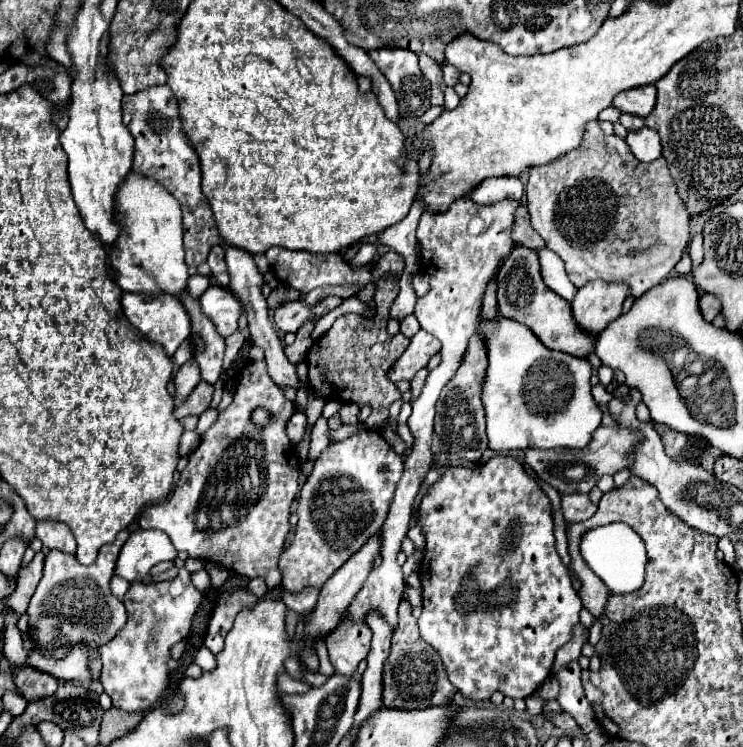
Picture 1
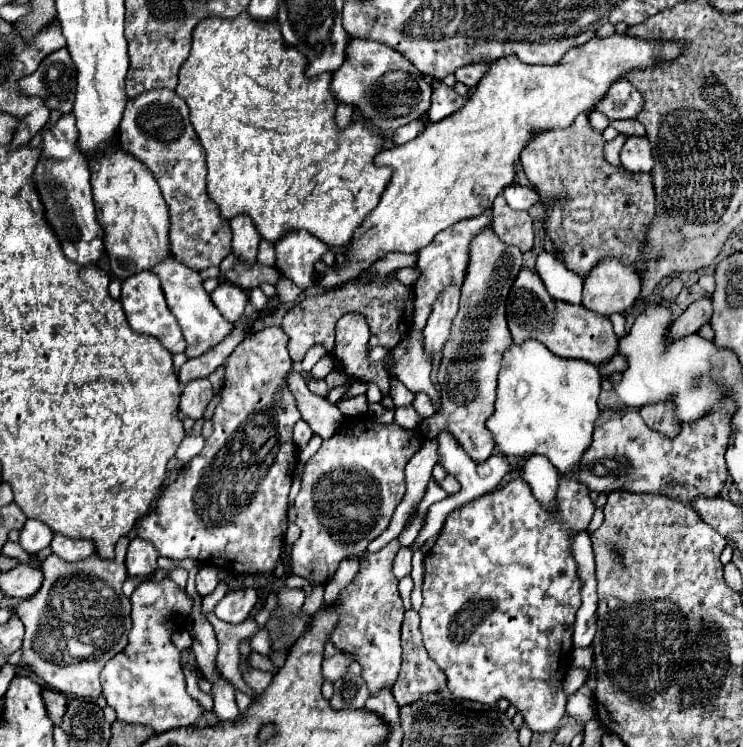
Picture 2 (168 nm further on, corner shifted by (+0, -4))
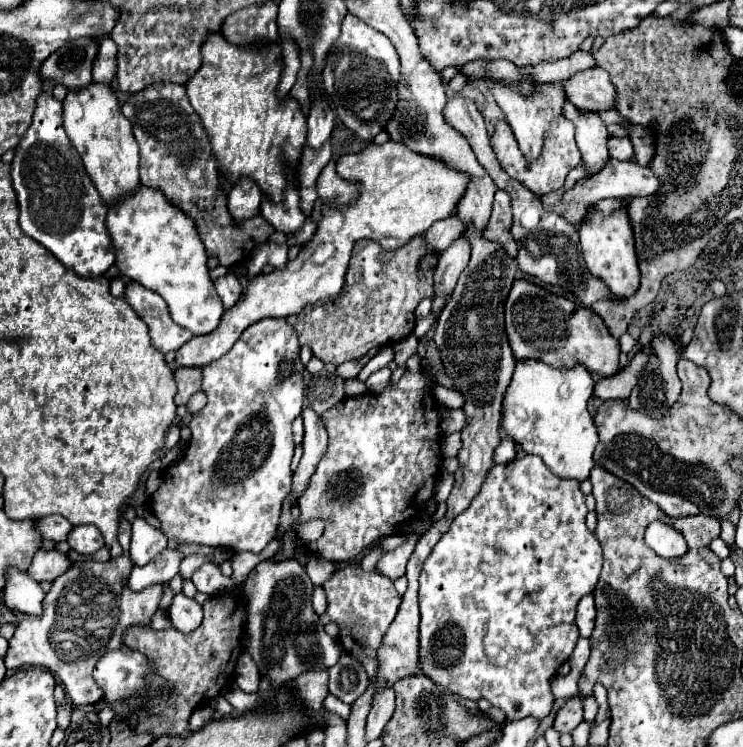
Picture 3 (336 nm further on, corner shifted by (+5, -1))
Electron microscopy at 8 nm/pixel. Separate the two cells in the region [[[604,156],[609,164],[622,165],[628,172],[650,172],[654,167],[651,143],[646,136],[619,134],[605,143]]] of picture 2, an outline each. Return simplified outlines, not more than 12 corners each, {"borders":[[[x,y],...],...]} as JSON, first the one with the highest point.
{"borders":[[[625,134],[605,143],[604,156],[609,164],[621,165],[620,152]],[[629,136],[620,162],[628,172],[652,171],[654,159],[646,136]]]}

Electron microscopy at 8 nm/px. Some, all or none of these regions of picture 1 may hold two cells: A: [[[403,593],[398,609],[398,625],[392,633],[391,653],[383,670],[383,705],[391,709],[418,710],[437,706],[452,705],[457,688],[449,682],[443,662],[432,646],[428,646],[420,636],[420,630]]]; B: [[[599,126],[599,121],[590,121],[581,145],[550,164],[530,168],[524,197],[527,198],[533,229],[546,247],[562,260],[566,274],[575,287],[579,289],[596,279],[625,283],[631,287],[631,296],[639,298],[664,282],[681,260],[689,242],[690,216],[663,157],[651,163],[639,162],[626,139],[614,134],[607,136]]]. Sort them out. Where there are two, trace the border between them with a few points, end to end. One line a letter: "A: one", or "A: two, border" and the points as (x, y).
A: one
B: one

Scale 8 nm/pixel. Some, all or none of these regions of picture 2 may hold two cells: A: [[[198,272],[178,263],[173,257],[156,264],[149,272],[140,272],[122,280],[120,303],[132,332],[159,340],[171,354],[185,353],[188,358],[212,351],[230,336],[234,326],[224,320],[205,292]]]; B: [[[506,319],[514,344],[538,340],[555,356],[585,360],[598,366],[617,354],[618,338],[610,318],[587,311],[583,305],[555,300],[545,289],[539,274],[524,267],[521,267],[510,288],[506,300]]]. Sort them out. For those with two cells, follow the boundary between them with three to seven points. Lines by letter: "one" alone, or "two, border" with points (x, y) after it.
A: two, border (152, 271), (158, 278), (168, 309), (176, 319), (186, 342), (185, 352)
B: one

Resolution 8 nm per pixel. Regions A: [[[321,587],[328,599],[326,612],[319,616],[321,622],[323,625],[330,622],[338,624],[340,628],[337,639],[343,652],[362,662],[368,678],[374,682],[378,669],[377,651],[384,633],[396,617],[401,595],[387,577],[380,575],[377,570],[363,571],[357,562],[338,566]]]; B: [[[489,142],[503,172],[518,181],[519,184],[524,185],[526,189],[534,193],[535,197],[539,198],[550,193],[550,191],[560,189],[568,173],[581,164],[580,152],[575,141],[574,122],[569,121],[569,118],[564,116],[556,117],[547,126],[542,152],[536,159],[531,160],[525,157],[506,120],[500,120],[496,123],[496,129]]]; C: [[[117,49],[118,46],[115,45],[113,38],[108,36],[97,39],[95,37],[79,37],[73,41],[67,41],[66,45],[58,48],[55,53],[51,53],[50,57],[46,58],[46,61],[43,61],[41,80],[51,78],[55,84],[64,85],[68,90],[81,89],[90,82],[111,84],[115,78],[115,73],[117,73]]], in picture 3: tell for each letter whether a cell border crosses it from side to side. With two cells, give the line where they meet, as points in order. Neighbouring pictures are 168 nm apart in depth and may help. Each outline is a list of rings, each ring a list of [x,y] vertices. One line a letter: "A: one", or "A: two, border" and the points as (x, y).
A: one
B: one
C: two, border (97, 39), (98, 49), (92, 64), (93, 81)

